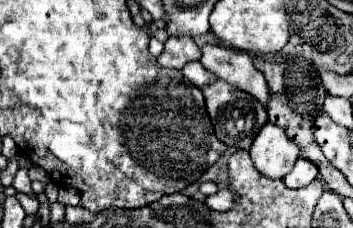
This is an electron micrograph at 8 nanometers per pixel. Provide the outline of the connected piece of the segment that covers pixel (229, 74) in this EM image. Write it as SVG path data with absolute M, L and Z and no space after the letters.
M206 43L202 47L202 59L200 63L212 71L218 79L248 91L252 97L256 97L262 105L268 103L268 87L264 75L254 67L252 57L246 51L228 49L222 45Z

